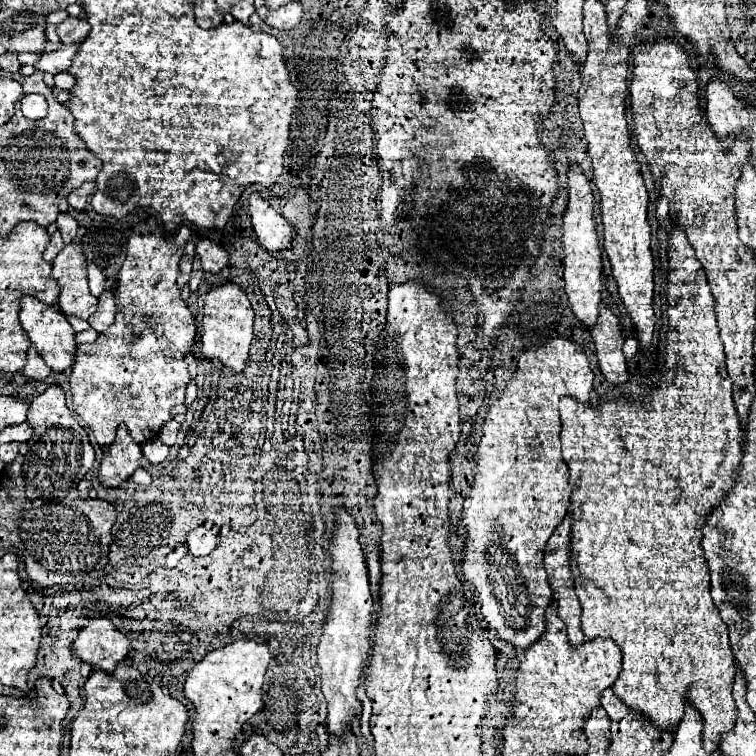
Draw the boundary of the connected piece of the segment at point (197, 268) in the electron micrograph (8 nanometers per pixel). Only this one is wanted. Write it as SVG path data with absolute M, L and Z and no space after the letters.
M198 256L194 258L194 270L192 270L192 274L190 274L190 282L188 282L188 286L190 286L190 290L192 292L196 292L198 290L198 286L200 286L200 282L202 282L202 266L200 266L200 260L198 260Z

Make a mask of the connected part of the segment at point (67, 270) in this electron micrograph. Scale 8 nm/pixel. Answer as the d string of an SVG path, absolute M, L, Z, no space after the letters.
M68 244L52 262L52 276L58 280L62 294L58 308L66 316L88 320L98 306L98 298L88 290L86 256L78 244Z

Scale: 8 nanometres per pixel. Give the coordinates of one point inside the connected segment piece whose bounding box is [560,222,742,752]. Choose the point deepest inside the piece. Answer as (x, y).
(644, 478)

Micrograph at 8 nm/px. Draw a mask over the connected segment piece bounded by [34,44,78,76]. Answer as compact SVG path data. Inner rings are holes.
M78 44L62 46L60 50L54 50L54 52L44 52L44 54L40 54L40 60L34 64L34 68L40 72L48 72L48 74L56 76L58 72L68 70L76 52L78 52Z

